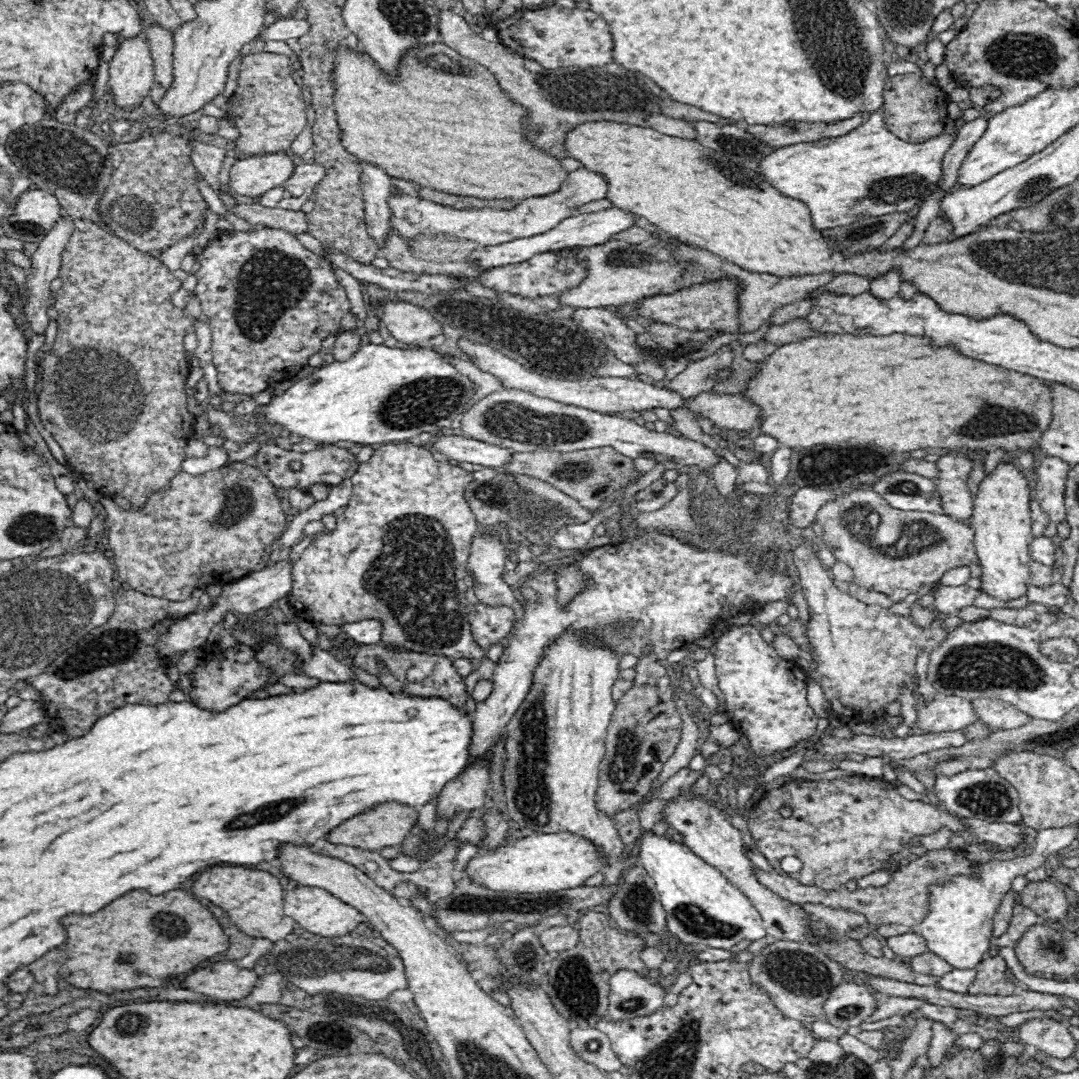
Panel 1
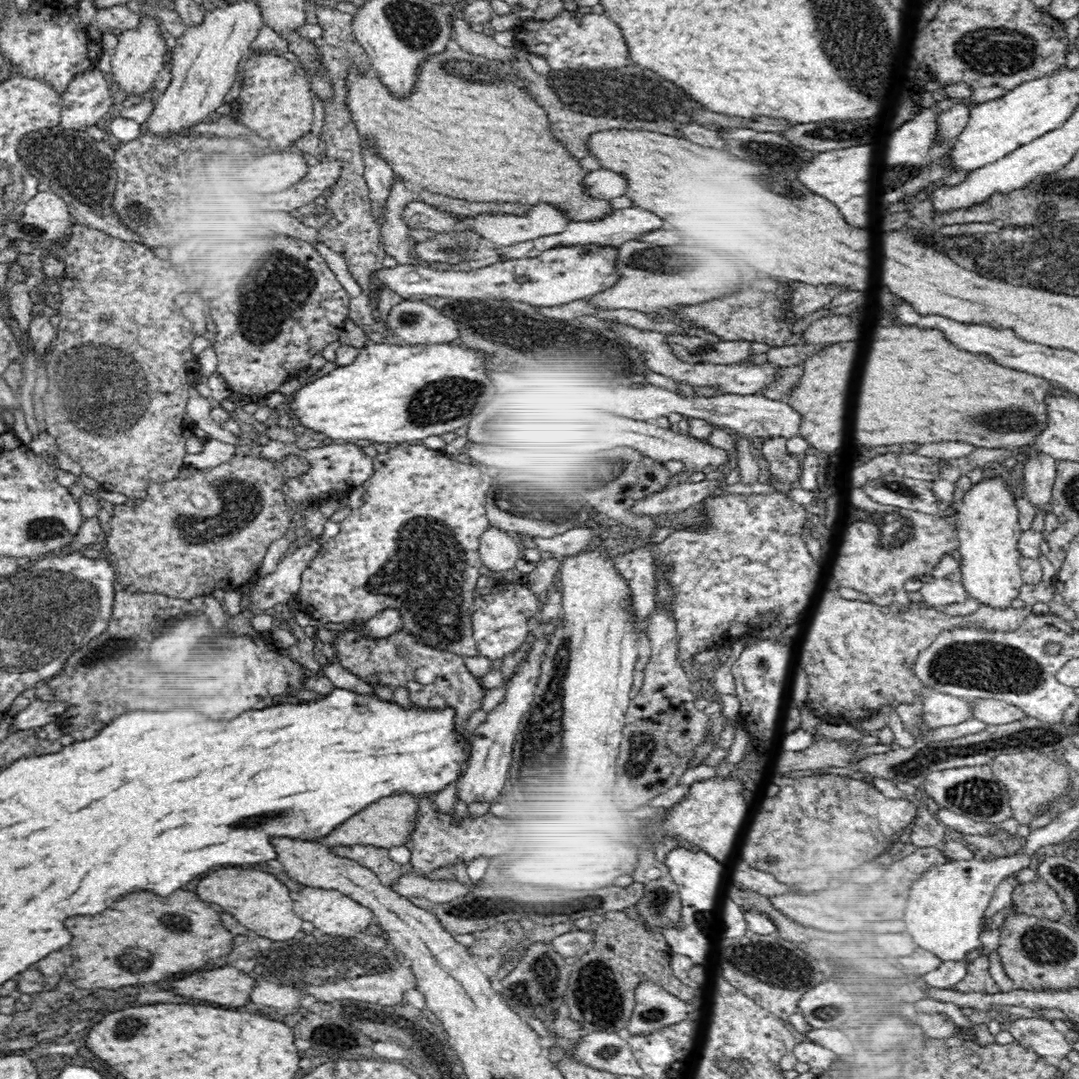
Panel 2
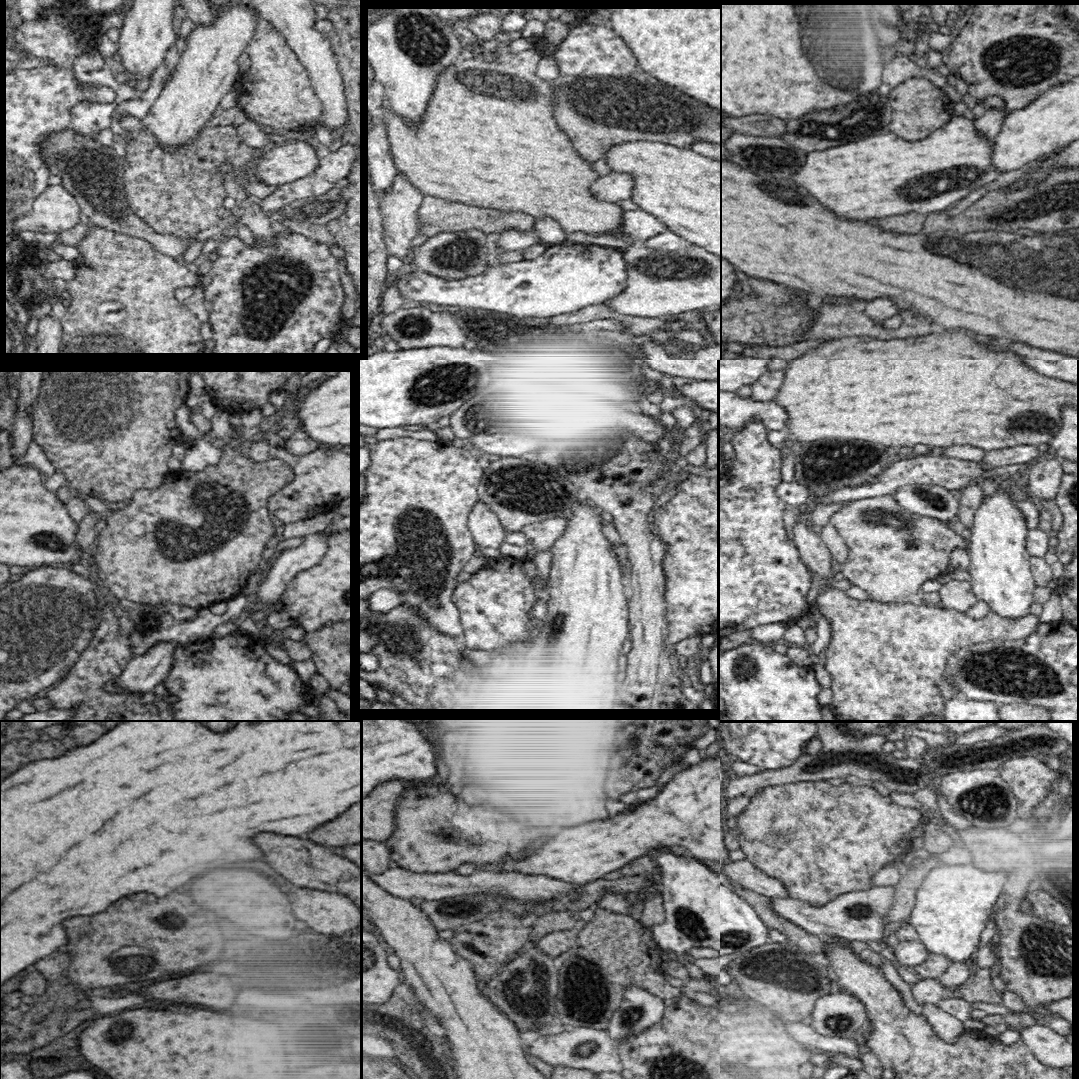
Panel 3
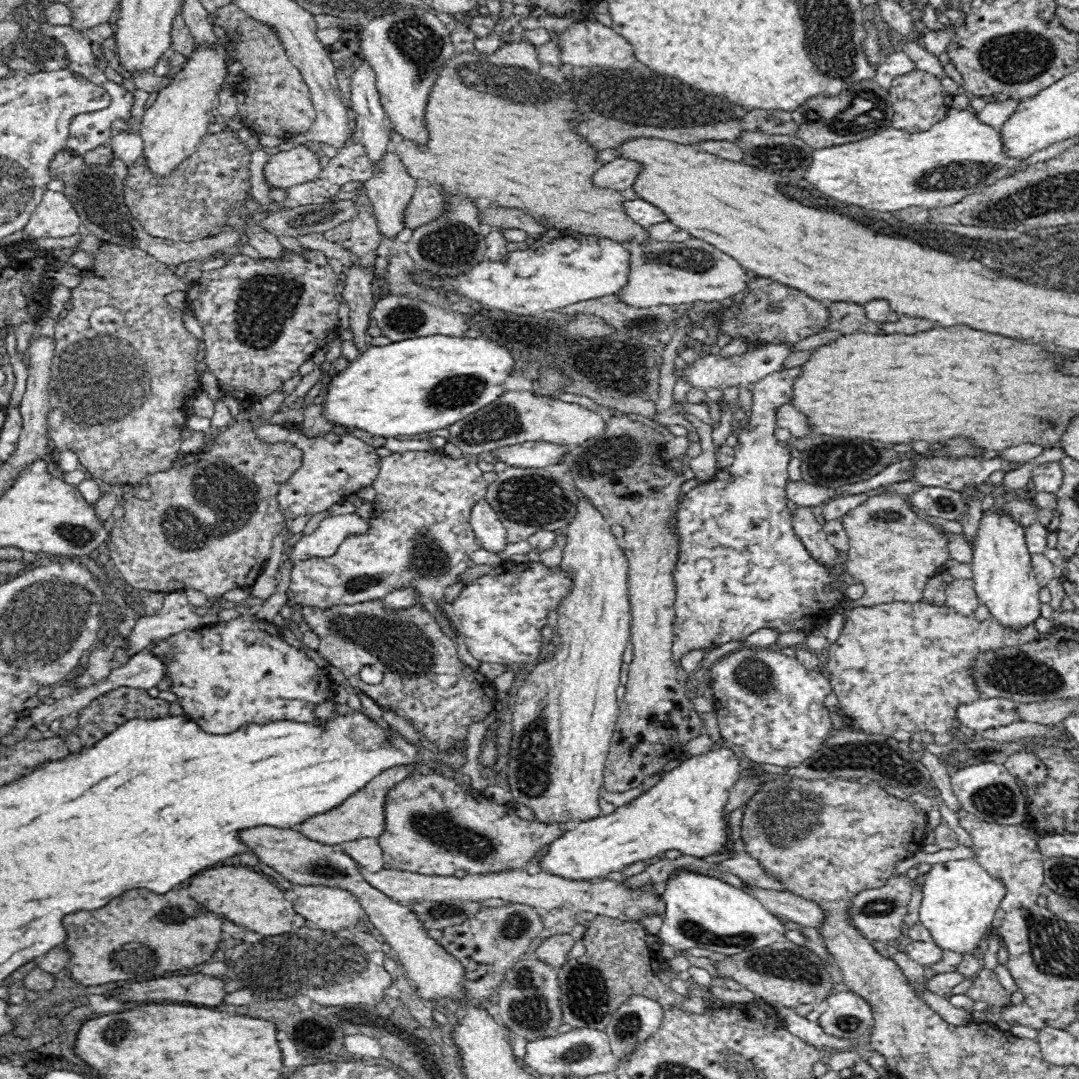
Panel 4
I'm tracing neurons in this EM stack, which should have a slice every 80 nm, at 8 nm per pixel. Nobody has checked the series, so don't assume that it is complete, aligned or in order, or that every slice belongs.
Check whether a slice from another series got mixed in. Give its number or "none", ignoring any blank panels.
none

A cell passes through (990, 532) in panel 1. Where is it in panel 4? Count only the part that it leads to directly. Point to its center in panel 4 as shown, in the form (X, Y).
(1004, 580)

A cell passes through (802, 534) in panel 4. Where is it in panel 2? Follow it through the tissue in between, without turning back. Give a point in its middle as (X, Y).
(854, 651)

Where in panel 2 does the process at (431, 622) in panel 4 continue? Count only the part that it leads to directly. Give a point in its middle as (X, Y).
(392, 661)

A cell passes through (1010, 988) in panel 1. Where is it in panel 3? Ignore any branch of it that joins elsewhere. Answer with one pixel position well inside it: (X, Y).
(982, 991)

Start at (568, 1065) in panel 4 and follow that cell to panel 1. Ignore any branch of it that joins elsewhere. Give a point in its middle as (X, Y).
(591, 1045)

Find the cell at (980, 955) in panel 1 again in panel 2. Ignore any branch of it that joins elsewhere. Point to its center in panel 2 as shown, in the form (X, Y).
(944, 912)

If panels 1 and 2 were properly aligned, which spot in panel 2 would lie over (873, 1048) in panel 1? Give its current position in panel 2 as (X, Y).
(855, 1044)

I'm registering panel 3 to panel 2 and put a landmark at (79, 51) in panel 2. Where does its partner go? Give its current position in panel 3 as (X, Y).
(83, 44)

